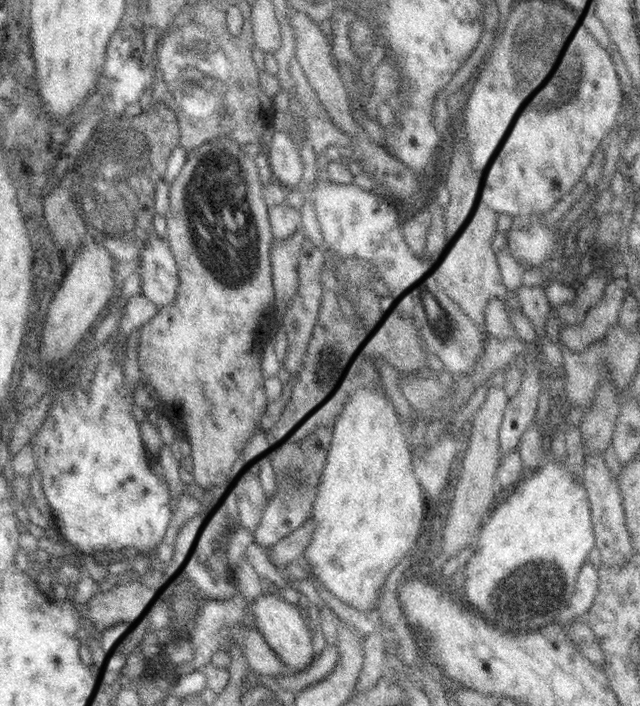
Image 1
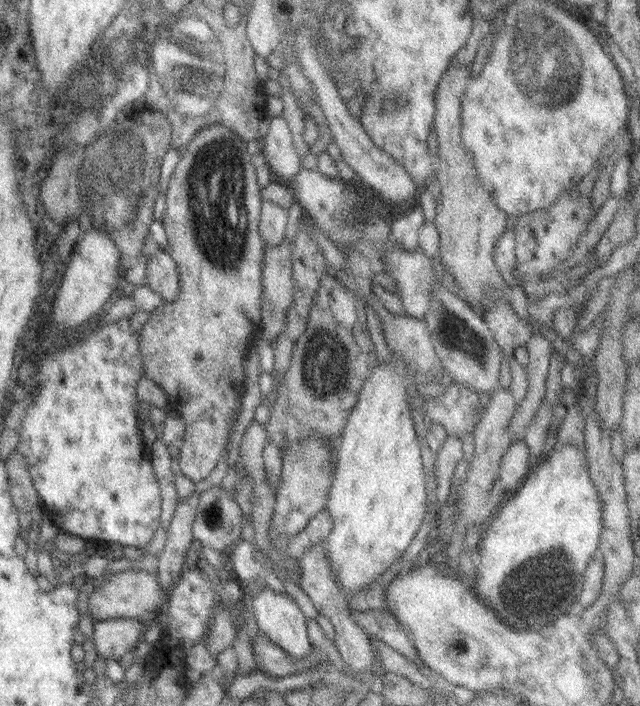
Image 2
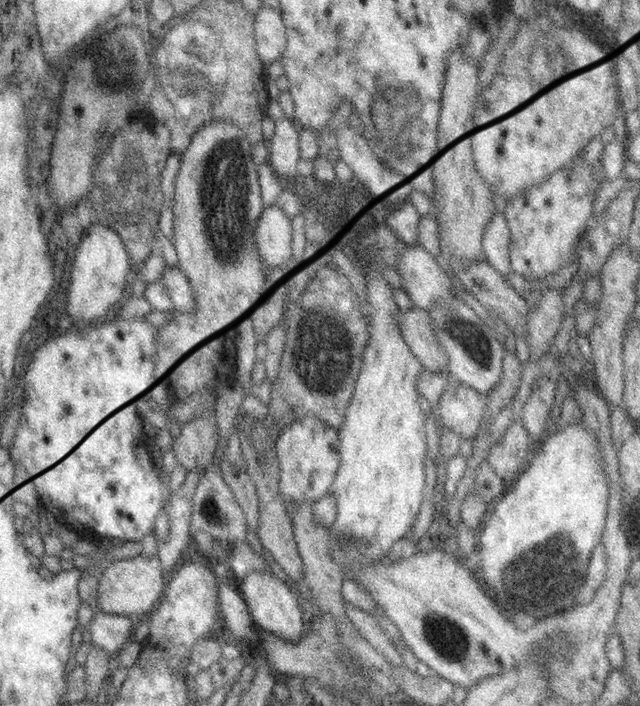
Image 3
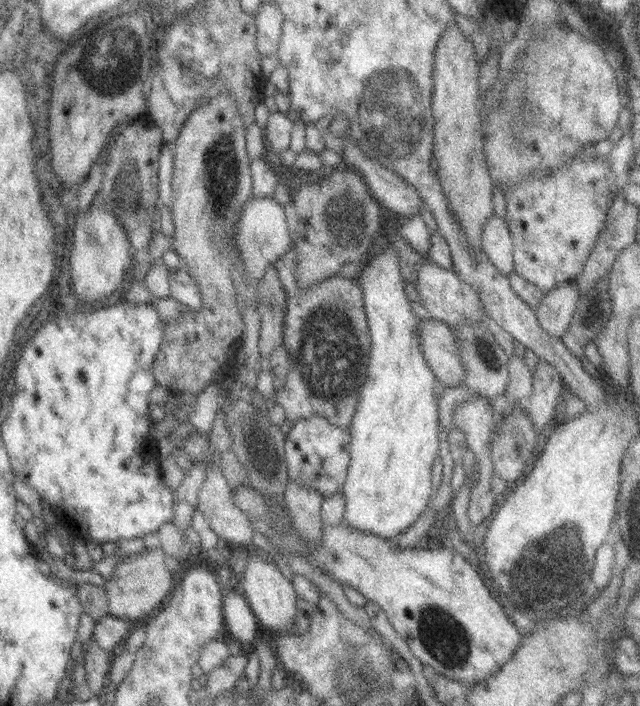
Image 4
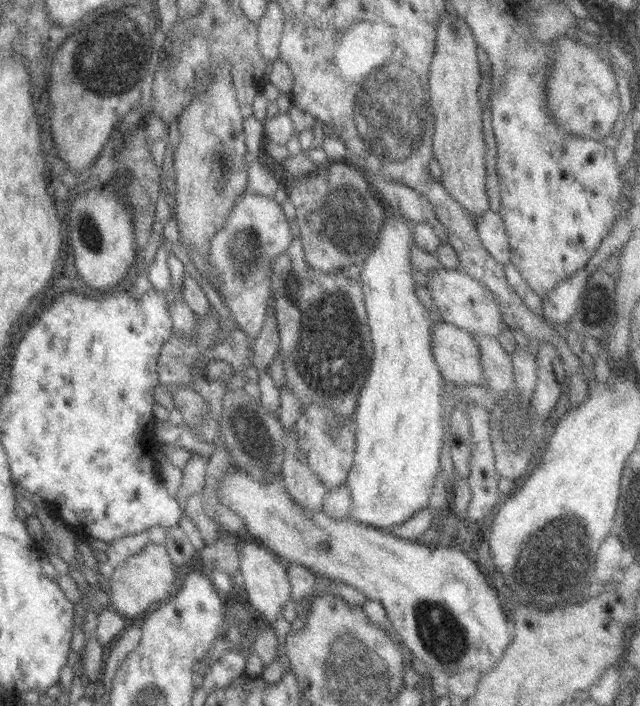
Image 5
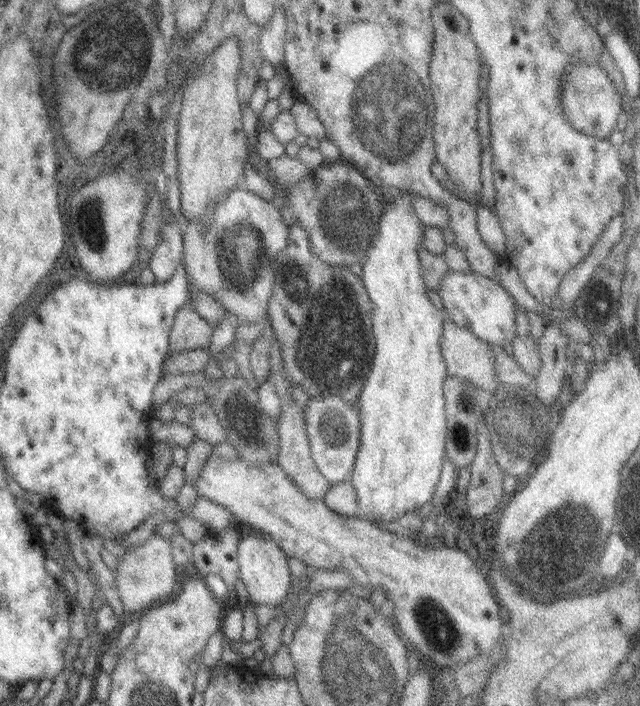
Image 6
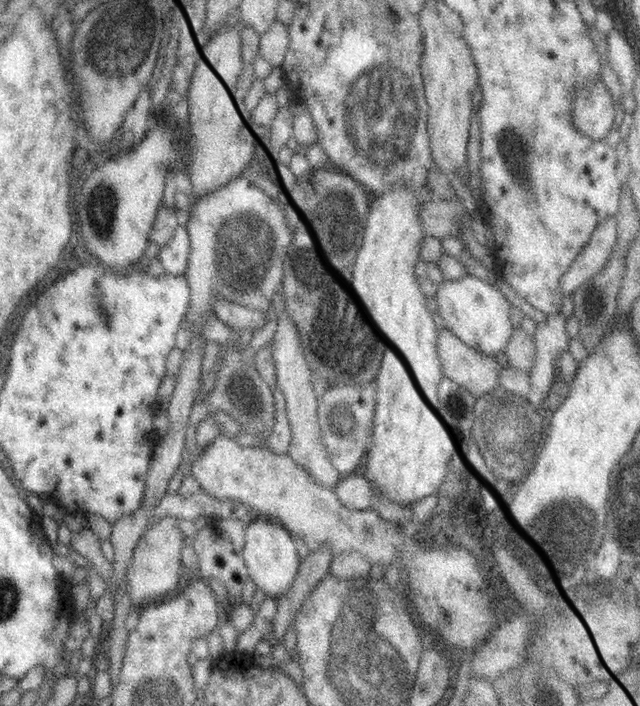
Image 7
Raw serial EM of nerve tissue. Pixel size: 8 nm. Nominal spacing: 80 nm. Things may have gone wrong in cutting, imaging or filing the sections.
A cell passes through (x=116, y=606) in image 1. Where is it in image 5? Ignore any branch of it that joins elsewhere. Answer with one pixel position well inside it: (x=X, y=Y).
(x=142, y=581)

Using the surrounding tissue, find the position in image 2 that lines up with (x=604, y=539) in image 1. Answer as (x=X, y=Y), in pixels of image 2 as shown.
(x=607, y=541)

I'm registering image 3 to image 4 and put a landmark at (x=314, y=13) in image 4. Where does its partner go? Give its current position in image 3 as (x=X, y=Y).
(x=317, y=18)

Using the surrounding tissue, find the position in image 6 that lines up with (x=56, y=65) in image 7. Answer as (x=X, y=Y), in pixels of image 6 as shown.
(x=46, y=71)

